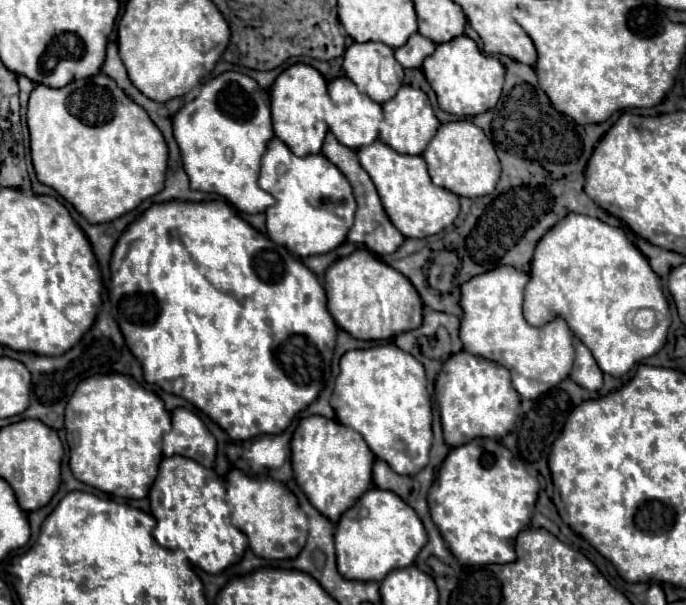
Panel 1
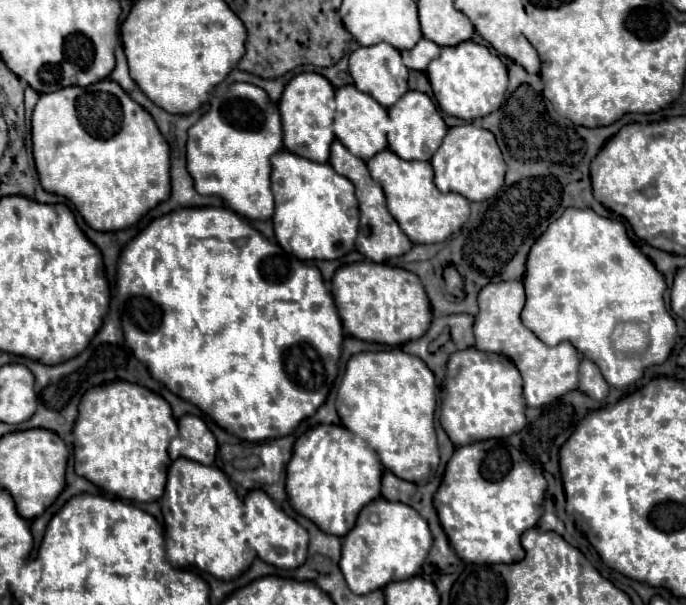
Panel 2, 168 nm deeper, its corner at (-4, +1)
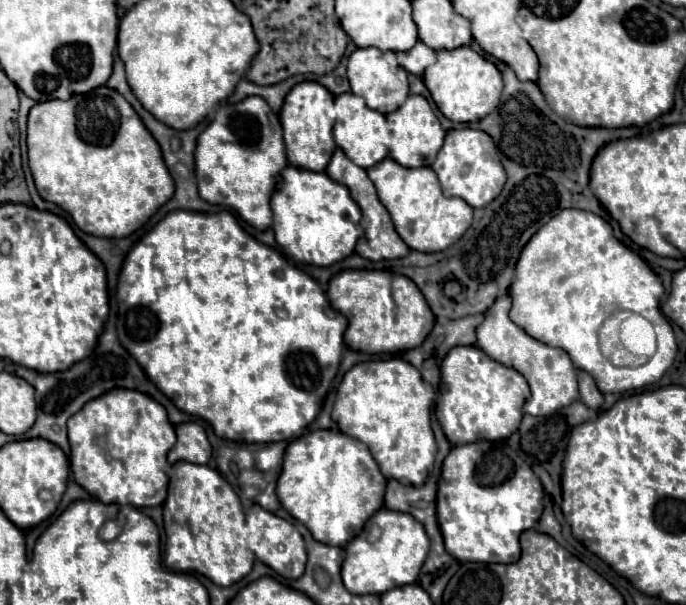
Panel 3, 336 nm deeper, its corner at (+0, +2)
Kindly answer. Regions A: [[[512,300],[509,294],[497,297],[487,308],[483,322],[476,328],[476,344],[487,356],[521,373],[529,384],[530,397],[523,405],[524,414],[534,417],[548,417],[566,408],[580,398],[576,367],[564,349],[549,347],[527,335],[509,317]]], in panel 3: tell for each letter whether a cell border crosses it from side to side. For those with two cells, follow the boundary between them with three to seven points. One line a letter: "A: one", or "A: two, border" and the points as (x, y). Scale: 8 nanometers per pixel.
A: one

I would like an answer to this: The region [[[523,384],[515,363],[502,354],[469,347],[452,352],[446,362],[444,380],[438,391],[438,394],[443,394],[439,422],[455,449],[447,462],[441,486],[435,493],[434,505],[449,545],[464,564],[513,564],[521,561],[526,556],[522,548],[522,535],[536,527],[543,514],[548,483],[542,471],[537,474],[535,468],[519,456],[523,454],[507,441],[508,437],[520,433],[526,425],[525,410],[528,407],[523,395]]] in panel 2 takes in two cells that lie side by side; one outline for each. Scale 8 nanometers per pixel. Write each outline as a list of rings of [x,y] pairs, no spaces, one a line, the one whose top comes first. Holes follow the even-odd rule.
[[[474,347],[452,352],[446,362],[444,380],[439,386],[438,394],[443,394],[439,422],[454,447],[488,439],[507,439],[512,434],[520,433],[526,425],[525,410],[528,408],[523,395],[523,384],[523,378],[515,363],[502,354],[482,352]]]
[[[488,439],[456,447],[447,462],[441,486],[434,496],[434,505],[449,545],[464,564],[513,564],[526,556],[522,535],[536,527],[541,519],[548,483],[542,471],[537,474],[535,468],[519,454],[523,455],[511,447],[507,439]]]

